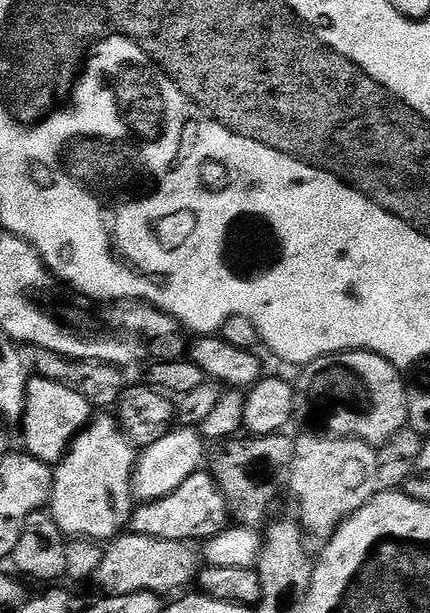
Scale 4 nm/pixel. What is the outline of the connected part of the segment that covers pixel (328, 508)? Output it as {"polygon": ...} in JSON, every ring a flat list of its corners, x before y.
{"polygon":[[321,435,296,436,293,445,295,461,287,491,297,498,297,507,301,510,301,530,310,540,318,539,318,544,324,545,344,519,350,519,377,496,381,483,380,461,374,444]]}

